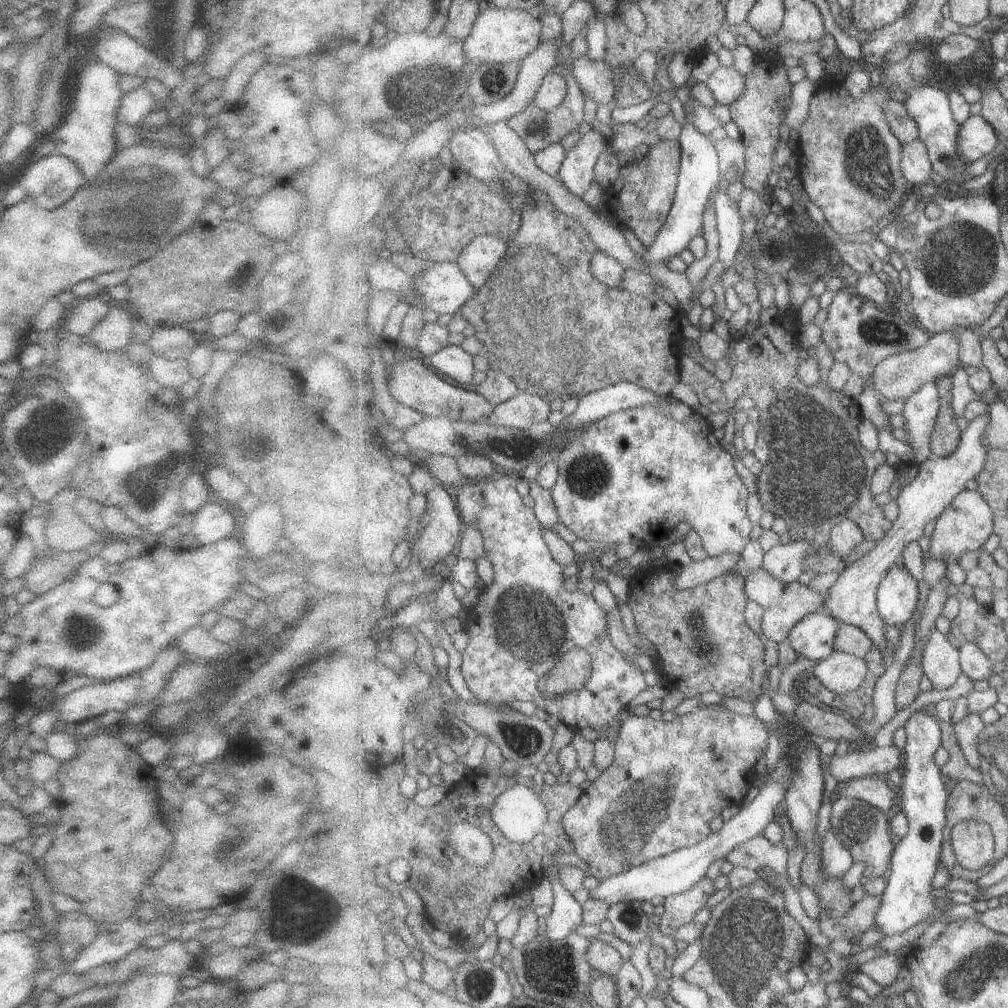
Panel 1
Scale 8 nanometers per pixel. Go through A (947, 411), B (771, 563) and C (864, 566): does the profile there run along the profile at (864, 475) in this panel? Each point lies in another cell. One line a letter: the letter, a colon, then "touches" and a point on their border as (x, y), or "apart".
A: apart
B: touches (806, 540)
C: touches (887, 531)

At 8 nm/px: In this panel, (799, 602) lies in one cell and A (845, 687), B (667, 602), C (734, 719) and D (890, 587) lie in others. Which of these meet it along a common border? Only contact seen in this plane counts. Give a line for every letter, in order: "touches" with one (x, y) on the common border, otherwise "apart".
A: apart
B: touches (744, 584)
C: apart
D: apart

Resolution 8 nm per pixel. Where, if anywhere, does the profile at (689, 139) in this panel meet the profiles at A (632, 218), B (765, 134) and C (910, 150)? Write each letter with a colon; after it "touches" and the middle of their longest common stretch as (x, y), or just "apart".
A: touches (674, 196)
B: apart
C: apart

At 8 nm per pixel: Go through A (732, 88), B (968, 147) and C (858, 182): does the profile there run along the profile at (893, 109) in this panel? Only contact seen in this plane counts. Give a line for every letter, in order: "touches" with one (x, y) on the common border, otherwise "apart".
A: apart
B: apart
C: touches (888, 123)

